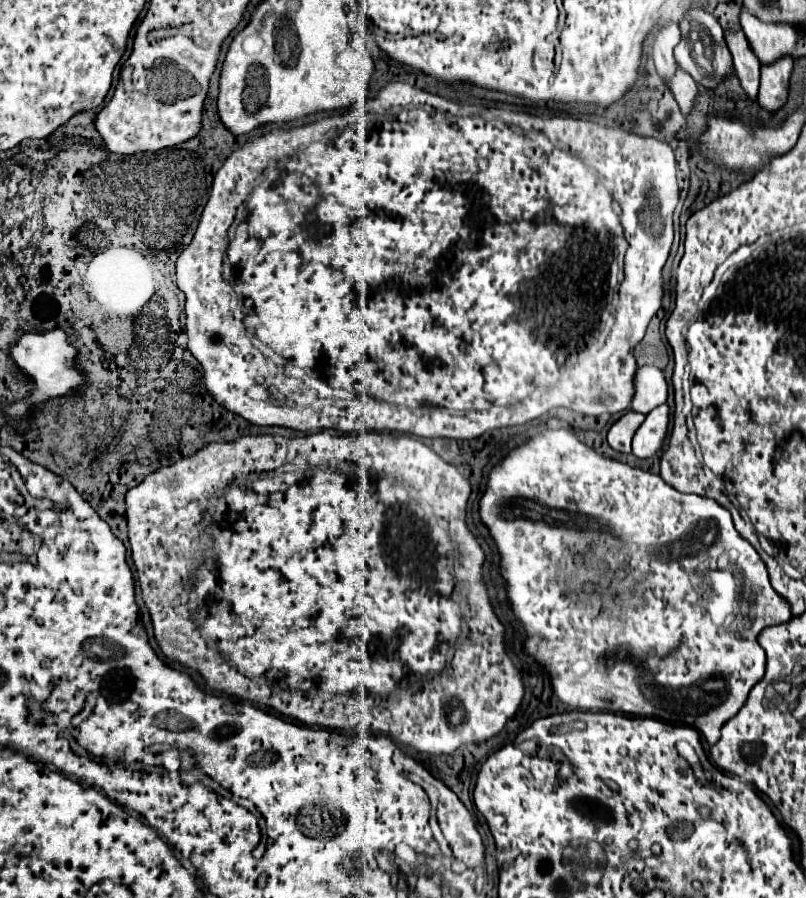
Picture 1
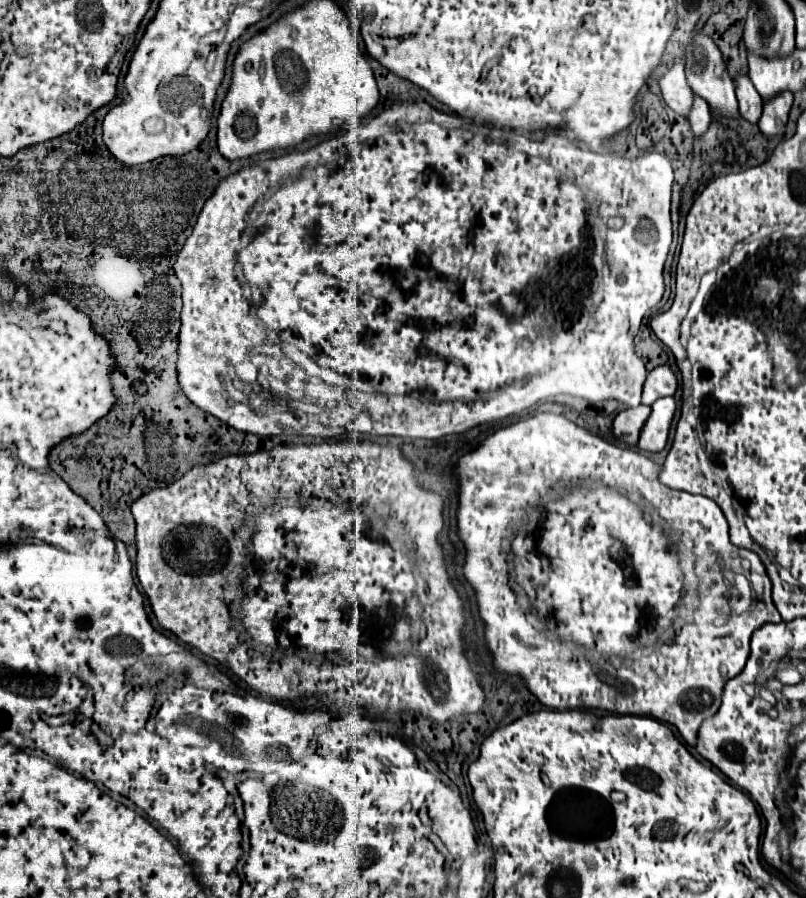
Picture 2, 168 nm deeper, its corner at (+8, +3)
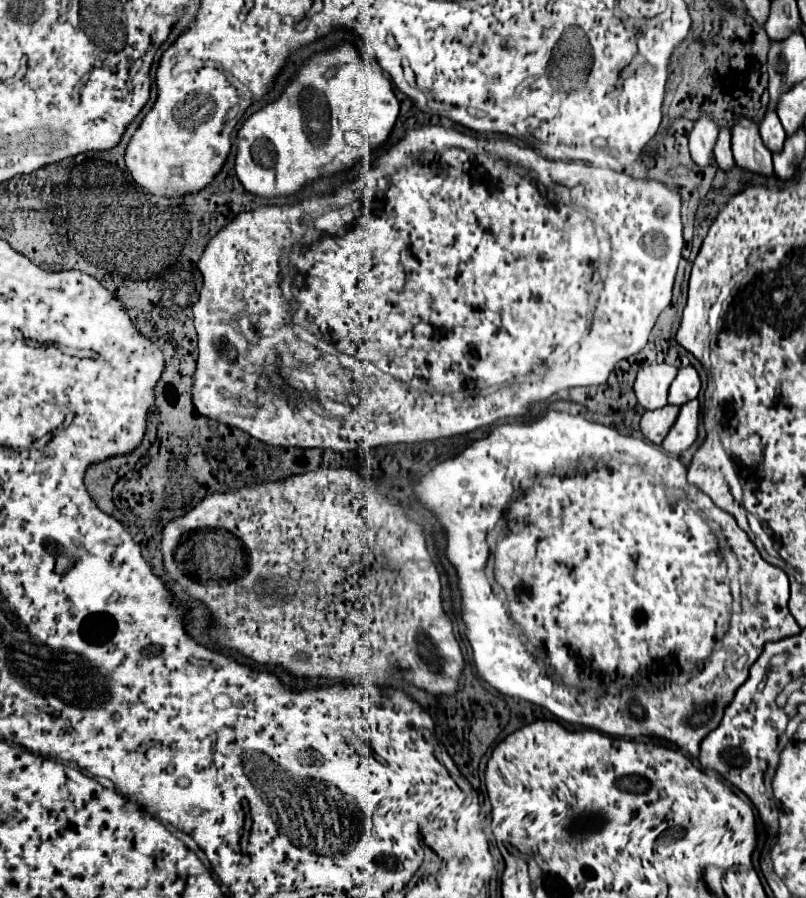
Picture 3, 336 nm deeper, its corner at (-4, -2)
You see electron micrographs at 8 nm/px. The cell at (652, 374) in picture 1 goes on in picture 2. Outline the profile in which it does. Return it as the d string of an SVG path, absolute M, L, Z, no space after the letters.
M666 364L664 366L656 366L646 376L644 392L642 392L642 404L650 406L662 396L674 396L676 388L678 388L678 380L676 380L674 372Z

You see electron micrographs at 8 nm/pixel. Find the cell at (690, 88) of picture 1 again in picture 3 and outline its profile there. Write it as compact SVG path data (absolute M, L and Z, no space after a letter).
M720 129L716 147L714 147L714 155L716 155L716 163L722 171L730 171L736 163L732 157L732 149L730 149L730 131L728 129Z

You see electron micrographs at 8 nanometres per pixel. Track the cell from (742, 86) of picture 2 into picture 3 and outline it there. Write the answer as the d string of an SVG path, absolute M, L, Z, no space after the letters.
M768 111L766 117L760 123L760 137L764 141L764 145L768 145L768 149L772 153L776 153L776 149L780 149L780 145L784 145L786 133L780 125L780 119L776 117L774 111Z

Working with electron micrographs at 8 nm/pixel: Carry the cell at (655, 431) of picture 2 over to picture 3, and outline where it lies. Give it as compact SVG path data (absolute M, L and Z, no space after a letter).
M692 399L680 407L680 415L670 429L668 437L662 443L662 449L668 453L680 455L686 451L698 437L698 423L700 423L700 403L698 399Z

